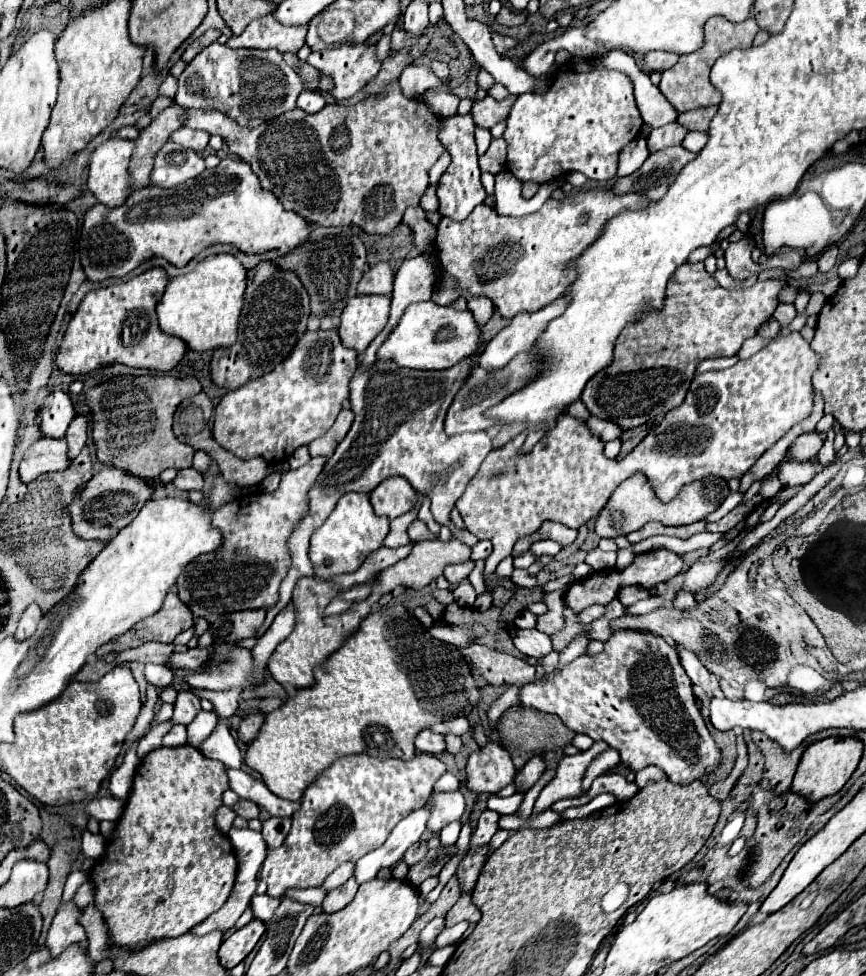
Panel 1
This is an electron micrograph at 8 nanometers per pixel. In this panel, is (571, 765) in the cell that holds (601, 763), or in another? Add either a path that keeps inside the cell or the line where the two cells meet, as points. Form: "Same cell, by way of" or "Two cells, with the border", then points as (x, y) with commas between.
Two cells, with the border (586, 791), (582, 788), (582, 780), (587, 767), (597, 755), (606, 751), (609, 747)

